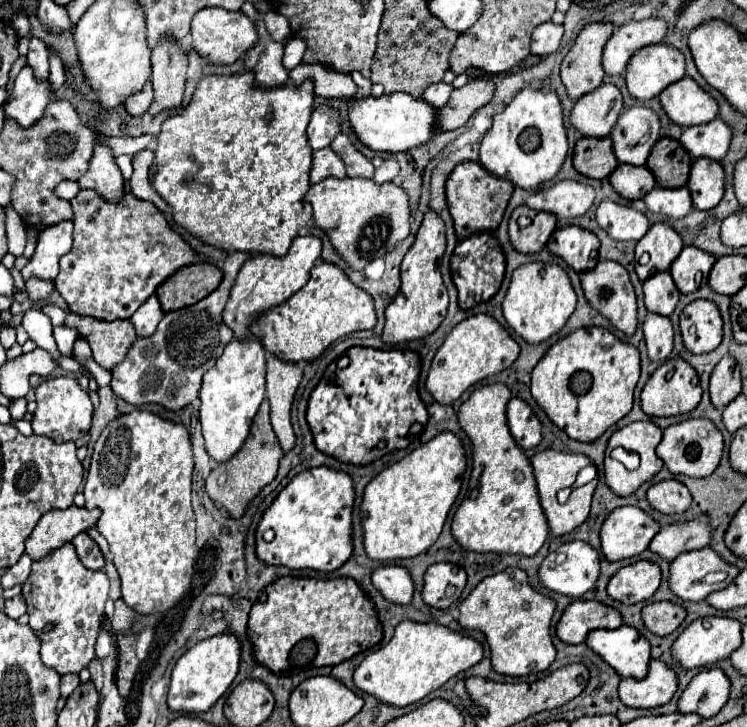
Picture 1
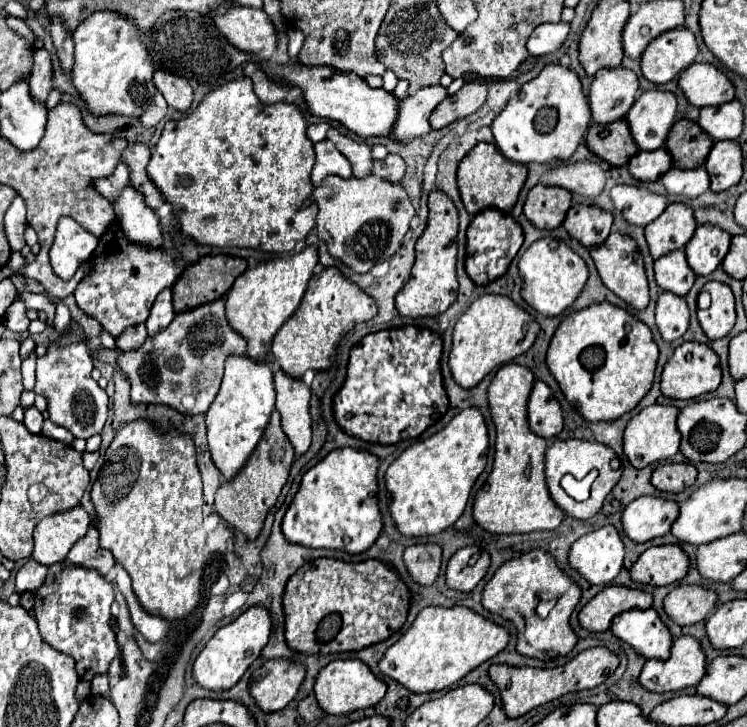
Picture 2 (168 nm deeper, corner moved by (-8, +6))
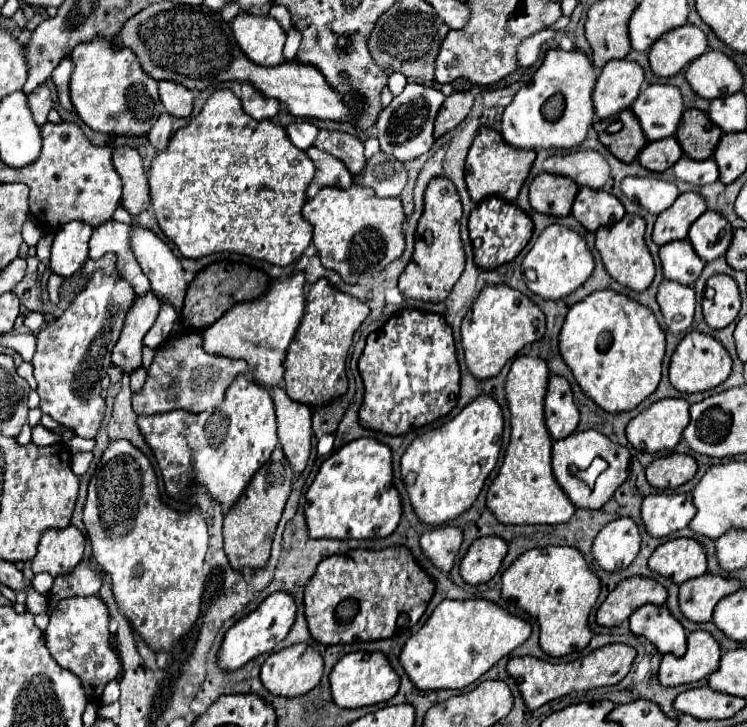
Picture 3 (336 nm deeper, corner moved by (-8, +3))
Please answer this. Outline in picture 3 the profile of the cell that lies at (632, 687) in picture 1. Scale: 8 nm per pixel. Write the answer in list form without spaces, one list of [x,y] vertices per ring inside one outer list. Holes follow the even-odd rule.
[[[692,631],[688,635],[688,651],[684,657],[662,655],[658,681],[664,687],[676,687],[706,679],[720,659],[720,647],[716,639],[706,631]]]

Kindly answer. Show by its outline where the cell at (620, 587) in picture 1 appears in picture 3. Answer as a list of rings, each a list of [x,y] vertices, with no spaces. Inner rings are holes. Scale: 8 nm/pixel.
[[[694,539],[666,541],[648,559],[648,569],[680,585],[706,573],[706,553]]]

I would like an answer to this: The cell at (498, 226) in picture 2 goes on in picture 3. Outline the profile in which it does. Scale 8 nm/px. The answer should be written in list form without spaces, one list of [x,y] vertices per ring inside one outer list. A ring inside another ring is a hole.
[[[488,197],[476,205],[470,215],[470,239],[476,241],[474,249],[474,263],[478,269],[490,271],[504,263],[510,263],[530,241],[532,237],[532,223],[524,211],[518,211],[514,203],[500,201],[500,197]]]

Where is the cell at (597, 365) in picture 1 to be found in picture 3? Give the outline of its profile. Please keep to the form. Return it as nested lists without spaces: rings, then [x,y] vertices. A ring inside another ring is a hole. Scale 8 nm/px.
[[[606,289],[570,307],[558,347],[582,393],[606,413],[624,413],[656,391],[666,339],[648,307]]]

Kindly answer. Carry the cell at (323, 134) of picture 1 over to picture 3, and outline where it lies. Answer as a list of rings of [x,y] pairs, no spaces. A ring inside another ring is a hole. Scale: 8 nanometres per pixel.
[[[296,121],[292,125],[286,127],[288,131],[288,137],[292,141],[292,145],[296,145],[298,149],[308,149],[314,145],[314,139],[318,137],[318,127],[306,123],[306,121]]]

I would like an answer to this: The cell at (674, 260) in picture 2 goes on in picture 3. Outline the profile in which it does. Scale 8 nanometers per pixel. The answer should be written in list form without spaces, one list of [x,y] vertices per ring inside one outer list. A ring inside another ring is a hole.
[[[674,241],[670,245],[660,247],[660,261],[662,261],[662,273],[664,279],[676,281],[680,285],[694,285],[698,279],[704,263],[694,255],[694,249],[690,243],[684,241]]]

